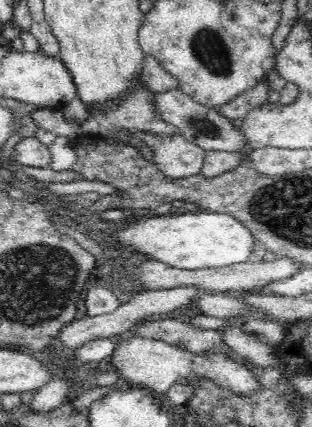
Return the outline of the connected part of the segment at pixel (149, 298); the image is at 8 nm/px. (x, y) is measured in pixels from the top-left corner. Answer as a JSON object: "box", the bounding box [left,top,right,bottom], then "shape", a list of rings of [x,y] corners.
{"box":[57,286,202,351],"shape":[[[185,286],[179,288],[163,289],[163,290],[146,290],[140,291],[133,295],[133,298],[126,303],[119,305],[115,312],[100,314],[99,316],[83,317],[80,320],[73,320],[67,323],[58,336],[57,343],[61,346],[61,351],[76,350],[83,347],[83,344],[96,338],[114,338],[117,339],[121,333],[126,332],[131,326],[134,326],[139,320],[152,314],[161,314],[171,312],[183,304],[194,302],[202,293],[196,286]]]}

